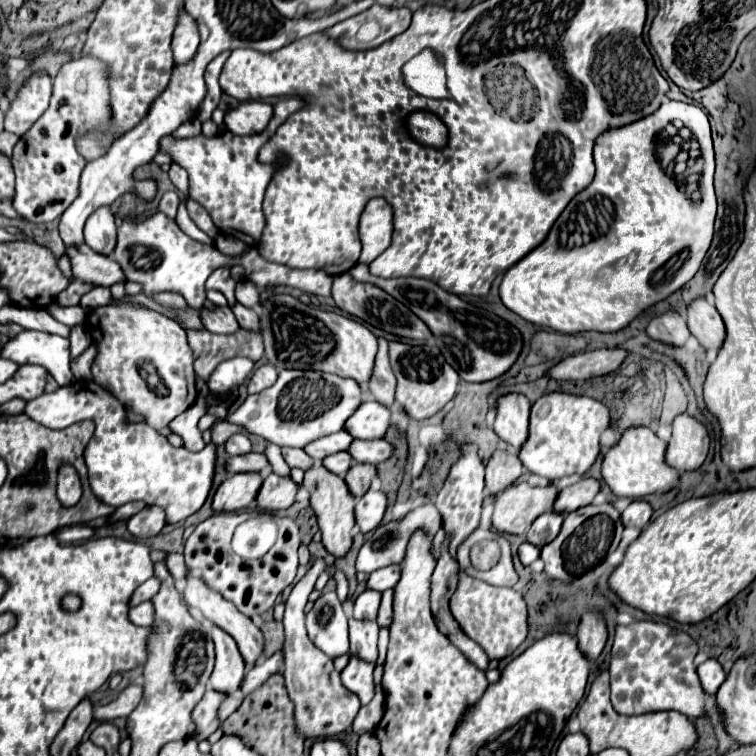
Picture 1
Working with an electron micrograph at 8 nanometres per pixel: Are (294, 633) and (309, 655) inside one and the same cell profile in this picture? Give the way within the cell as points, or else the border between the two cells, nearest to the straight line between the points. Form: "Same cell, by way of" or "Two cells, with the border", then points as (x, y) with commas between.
Same cell, by way of (299, 647)

